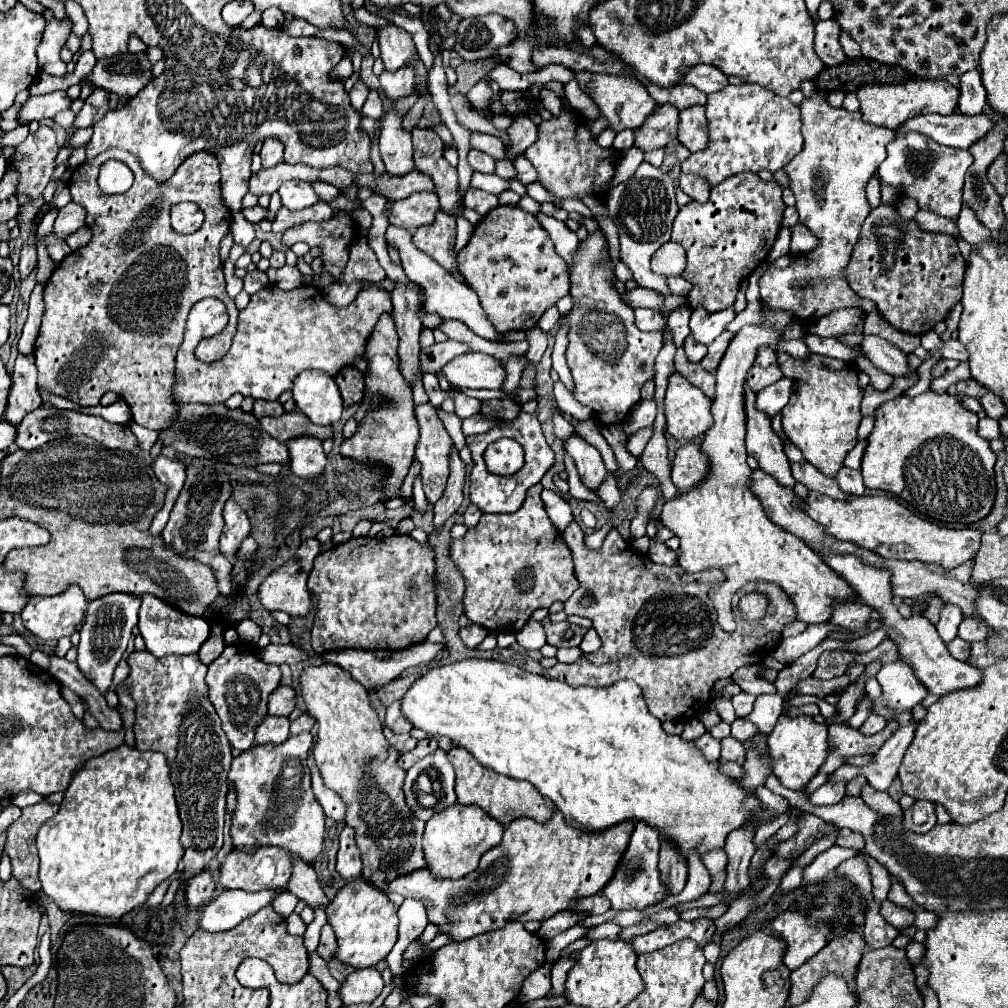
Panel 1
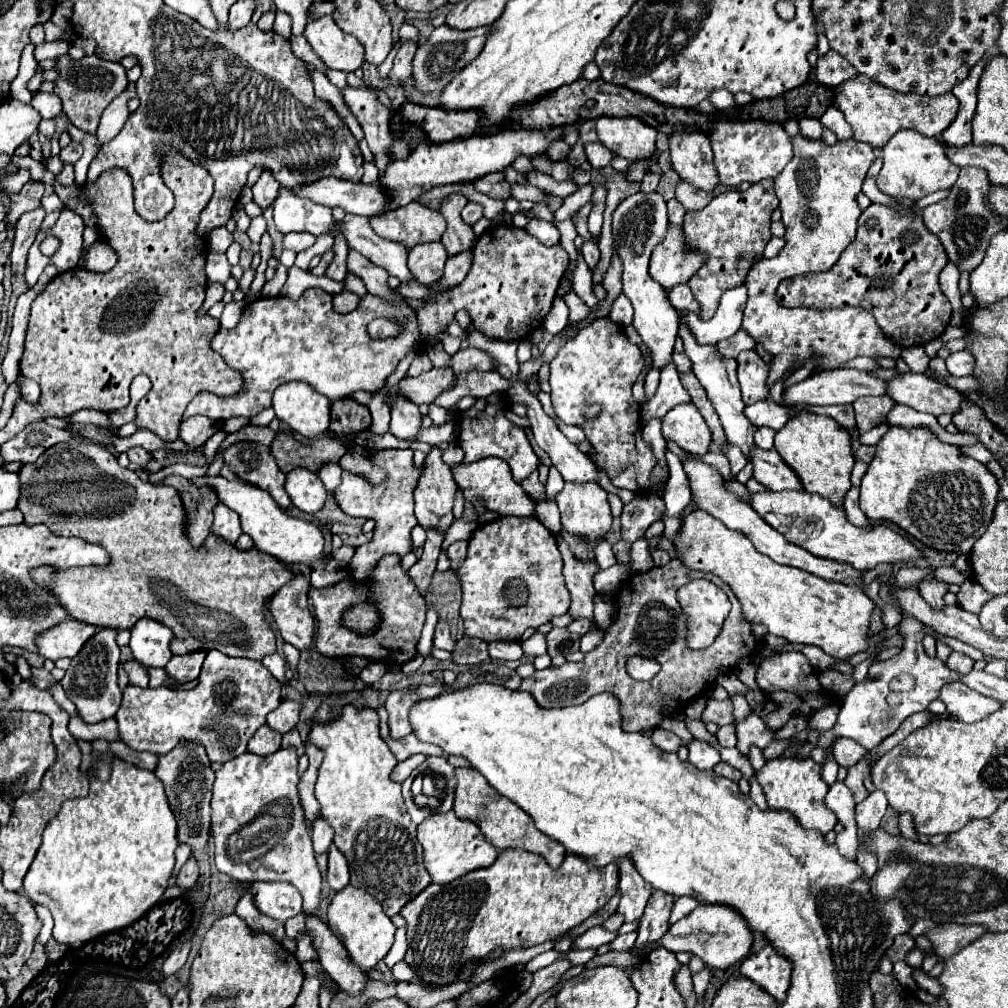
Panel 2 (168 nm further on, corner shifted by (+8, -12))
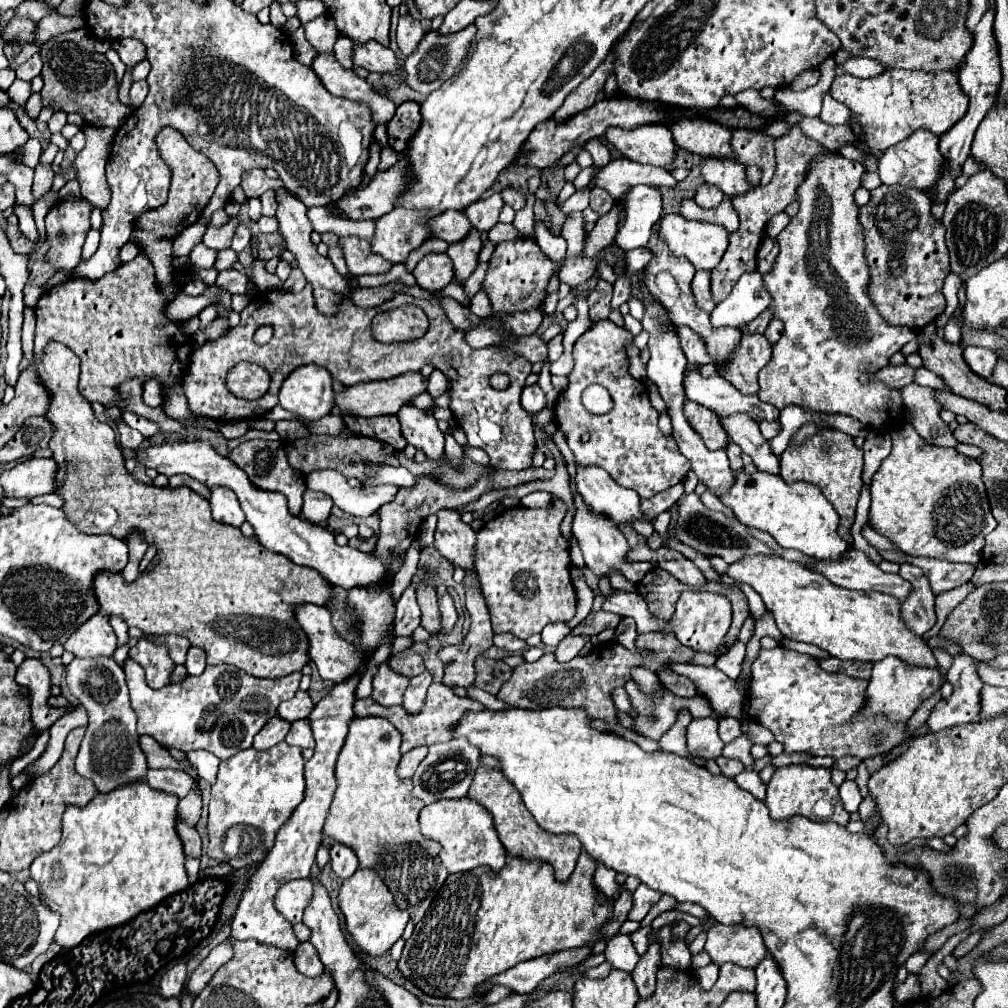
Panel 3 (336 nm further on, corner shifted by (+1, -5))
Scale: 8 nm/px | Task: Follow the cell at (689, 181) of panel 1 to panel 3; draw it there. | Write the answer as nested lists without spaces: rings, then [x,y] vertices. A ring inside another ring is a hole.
[[[704,183],[702,187],[698,187],[698,191],[694,195],[694,201],[700,207],[706,207],[706,209],[720,205],[722,199],[724,199],[724,193],[720,193],[720,189],[716,185],[708,185],[708,183]]]

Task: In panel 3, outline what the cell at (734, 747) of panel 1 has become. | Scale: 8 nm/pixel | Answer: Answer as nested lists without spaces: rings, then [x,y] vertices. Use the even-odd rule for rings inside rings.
[[[718,757],[716,759],[720,771],[728,777],[736,777],[740,771],[744,771],[744,765],[740,765],[740,761],[732,761],[732,759],[726,759],[726,757]]]

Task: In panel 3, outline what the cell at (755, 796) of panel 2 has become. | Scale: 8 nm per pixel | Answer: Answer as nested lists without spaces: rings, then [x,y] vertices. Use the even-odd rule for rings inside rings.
[[[742,733],[736,741],[732,741],[732,743],[728,743],[728,745],[724,747],[724,753],[722,753],[722,755],[728,757],[728,759],[738,759],[738,761],[742,761],[746,769],[754,769],[754,757],[752,757],[752,753],[750,753],[752,745],[754,745],[754,743],[748,739],[748,733]]]

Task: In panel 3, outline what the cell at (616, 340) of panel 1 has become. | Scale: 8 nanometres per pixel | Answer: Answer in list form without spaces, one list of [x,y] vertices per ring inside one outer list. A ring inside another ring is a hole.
[[[610,319],[594,323],[584,335],[580,335],[572,349],[574,367],[568,375],[568,387],[560,393],[554,415],[558,427],[566,433],[576,463],[600,465],[616,483],[634,489],[642,499],[648,499],[684,481],[690,465],[680,453],[676,441],[658,429],[658,411],[650,405],[646,383],[634,379],[628,371],[630,357],[626,345],[632,341],[632,333]],[[592,383],[606,387],[614,399],[614,407],[606,415],[594,417],[582,407],[580,395]],[[584,433],[590,435],[586,443],[582,443]]]

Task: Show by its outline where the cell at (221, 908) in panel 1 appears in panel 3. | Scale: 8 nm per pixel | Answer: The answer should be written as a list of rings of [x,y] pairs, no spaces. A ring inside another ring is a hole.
[[[178,961],[170,969],[166,969],[166,973],[162,975],[160,995],[162,997],[180,995],[182,993],[182,987],[184,987],[184,981],[186,981],[186,961]]]

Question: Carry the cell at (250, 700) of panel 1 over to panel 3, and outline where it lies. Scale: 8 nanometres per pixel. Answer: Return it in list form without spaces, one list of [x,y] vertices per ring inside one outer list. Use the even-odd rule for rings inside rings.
[[[126,659],[124,673],[132,709],[138,717],[138,735],[152,735],[160,745],[184,753],[206,749],[218,759],[228,759],[252,747],[254,735],[276,715],[278,705],[298,691],[302,677],[302,673],[292,673],[280,679],[260,679],[232,665],[208,665],[198,677],[186,677],[182,683],[152,689],[146,683],[144,669],[136,661]]]

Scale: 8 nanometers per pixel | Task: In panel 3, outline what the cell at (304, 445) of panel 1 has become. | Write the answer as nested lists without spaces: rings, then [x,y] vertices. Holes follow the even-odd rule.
[[[306,489],[304,509],[302,509],[304,519],[308,519],[312,523],[324,523],[330,515],[330,509],[332,509],[332,499],[326,493]]]

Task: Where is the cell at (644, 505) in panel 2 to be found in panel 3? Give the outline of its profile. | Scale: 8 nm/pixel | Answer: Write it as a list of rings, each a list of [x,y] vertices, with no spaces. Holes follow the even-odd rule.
[[[678,483],[670,489],[666,489],[666,491],[660,491],[658,495],[654,495],[650,499],[642,499],[640,501],[640,511],[648,521],[652,521],[662,511],[668,511],[672,507],[672,503],[682,497],[682,493],[684,493],[684,487],[682,487],[682,483]]]

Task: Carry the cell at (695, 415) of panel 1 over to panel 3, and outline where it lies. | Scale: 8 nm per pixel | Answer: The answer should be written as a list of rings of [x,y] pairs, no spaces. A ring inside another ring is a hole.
[[[686,401],[684,415],[686,415],[688,423],[692,425],[692,429],[702,437],[702,441],[708,449],[724,449],[726,447],[728,435],[724,433],[724,427],[716,413],[712,413],[710,409],[706,409],[702,405],[696,405],[694,401]]]

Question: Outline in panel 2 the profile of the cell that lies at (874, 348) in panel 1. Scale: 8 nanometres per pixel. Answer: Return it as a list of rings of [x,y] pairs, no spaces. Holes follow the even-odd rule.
[[[899,374],[897,378],[887,382],[887,394],[897,402],[911,406],[919,412],[927,412],[933,416],[941,414],[957,414],[961,408],[963,394],[947,384],[939,384],[937,380],[925,374]]]

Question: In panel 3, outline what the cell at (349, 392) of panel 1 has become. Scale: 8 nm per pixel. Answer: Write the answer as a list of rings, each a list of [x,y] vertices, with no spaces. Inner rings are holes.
[[[342,415],[342,419],[344,419],[344,425],[356,435],[372,437],[376,441],[390,445],[396,451],[402,451],[406,447],[406,441],[400,433],[400,423],[396,421],[396,415],[380,415],[380,417]]]

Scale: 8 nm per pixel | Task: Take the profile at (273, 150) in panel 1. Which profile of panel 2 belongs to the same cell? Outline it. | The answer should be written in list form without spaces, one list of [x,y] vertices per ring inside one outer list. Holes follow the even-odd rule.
[[[265,170],[265,172],[261,174],[261,178],[259,178],[259,182],[253,186],[253,202],[255,202],[261,210],[267,210],[267,208],[273,204],[277,192],[279,192],[279,182],[273,178],[271,172]]]

